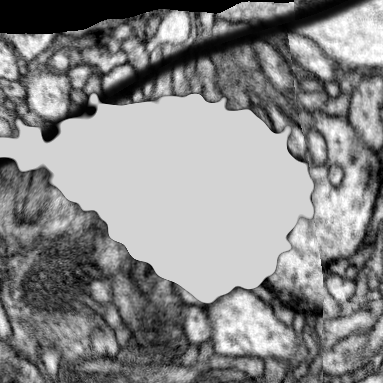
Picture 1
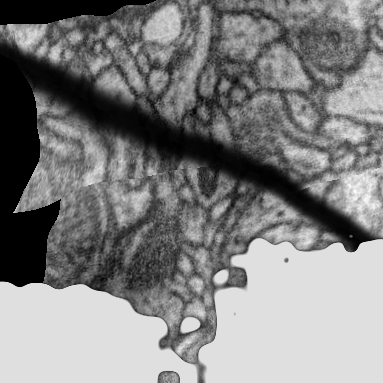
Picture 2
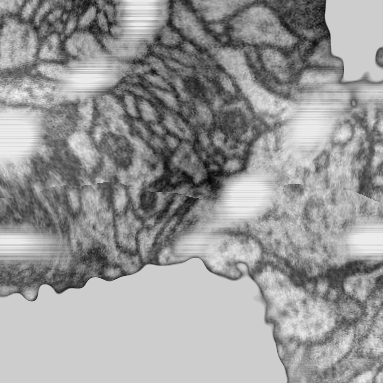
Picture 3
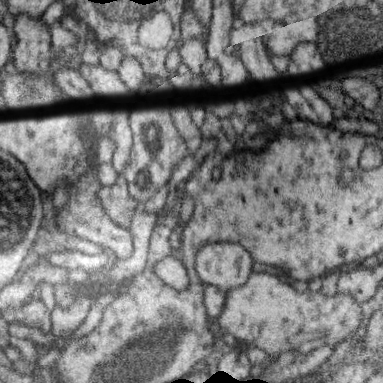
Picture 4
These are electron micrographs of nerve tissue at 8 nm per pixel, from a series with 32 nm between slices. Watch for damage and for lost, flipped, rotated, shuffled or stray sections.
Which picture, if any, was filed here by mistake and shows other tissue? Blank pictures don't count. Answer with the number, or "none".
none

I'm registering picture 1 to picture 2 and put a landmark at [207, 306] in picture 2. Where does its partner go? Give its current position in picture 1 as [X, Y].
[119, 342]

